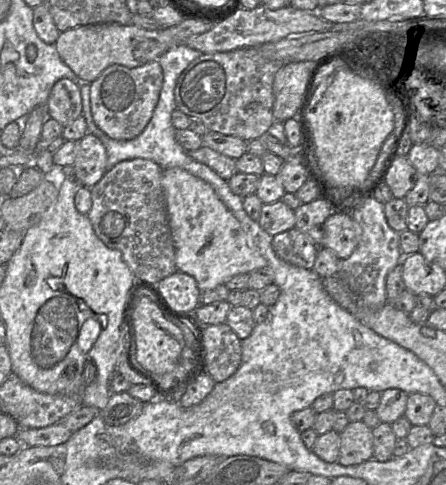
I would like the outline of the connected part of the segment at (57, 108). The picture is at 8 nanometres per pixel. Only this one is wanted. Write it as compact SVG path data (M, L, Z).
M67 78L58 80L51 88L46 108L47 117L68 126L82 114L80 86Z

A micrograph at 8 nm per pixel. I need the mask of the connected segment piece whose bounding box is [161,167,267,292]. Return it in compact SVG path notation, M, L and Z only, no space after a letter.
M174 167L163 170L161 186L166 198L177 270L191 275L201 292L224 285L235 275L267 267L266 259L210 184Z

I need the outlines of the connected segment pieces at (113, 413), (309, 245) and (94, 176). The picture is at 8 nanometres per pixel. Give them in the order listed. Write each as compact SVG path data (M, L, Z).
M127 391L112 394L107 406L99 411L106 424L119 426L139 416L145 403L132 397Z
M296 227L274 235L272 247L285 262L306 269L313 268L319 249L308 235Z
M88 132L78 141L73 167L81 186L91 188L100 181L107 171L107 154L98 137Z

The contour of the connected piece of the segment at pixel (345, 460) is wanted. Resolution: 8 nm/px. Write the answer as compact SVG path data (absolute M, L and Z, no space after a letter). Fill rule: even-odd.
M362 420L350 422L340 435L338 463L352 466L373 459L372 429Z

